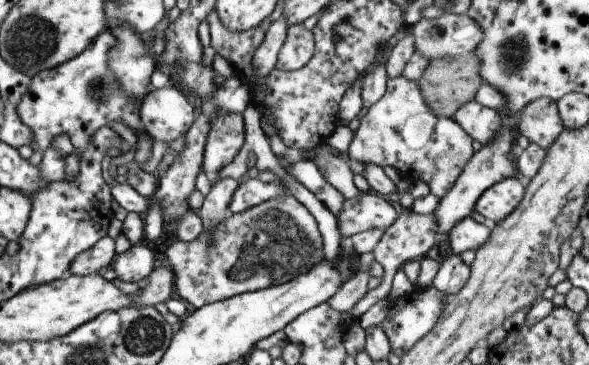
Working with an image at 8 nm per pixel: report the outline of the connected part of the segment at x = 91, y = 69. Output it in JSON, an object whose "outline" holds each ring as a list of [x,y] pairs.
{"outline":[[[109,30],[101,31],[95,40],[77,56],[70,58],[67,62],[55,68],[43,69],[30,78],[27,85],[27,92],[21,95],[16,104],[16,113],[19,120],[30,130],[31,138],[28,146],[32,151],[45,152],[50,146],[51,139],[59,133],[65,133],[69,137],[73,152],[65,157],[64,180],[67,182],[77,180],[78,164],[80,163],[80,153],[89,144],[91,137],[101,127],[107,127],[109,122],[121,122],[131,131],[141,129],[142,122],[139,114],[140,104],[135,99],[130,99],[116,83],[113,71],[108,70],[107,53],[116,42],[112,32]]]}

